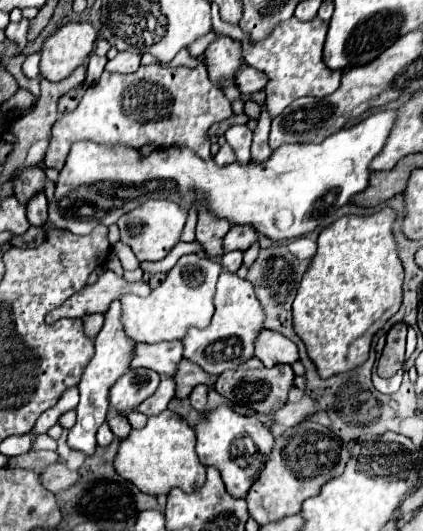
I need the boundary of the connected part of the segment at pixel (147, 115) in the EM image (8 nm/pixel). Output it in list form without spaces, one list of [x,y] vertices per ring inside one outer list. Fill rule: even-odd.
[[[201,59],[193,69],[167,69],[161,65],[149,65],[139,67],[139,71],[129,75],[105,71],[101,79],[85,91],[79,107],[73,113],[61,115],[53,125],[45,165],[61,171],[71,145],[77,141],[95,141],[111,147],[127,145],[131,149],[141,149],[145,145],[155,145],[157,149],[189,147],[195,151],[195,155],[207,161],[211,159],[207,129],[213,123],[229,119],[231,115],[231,101],[209,81],[207,67]],[[147,93],[151,95],[151,101],[147,99]],[[159,121],[163,121],[163,127],[149,127],[149,123]]]

